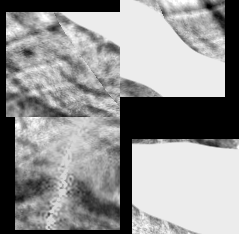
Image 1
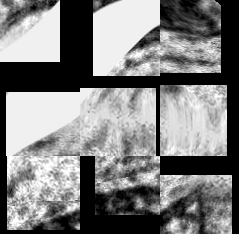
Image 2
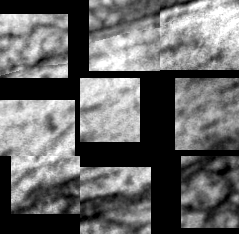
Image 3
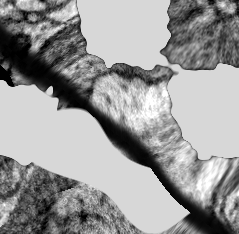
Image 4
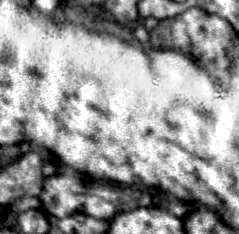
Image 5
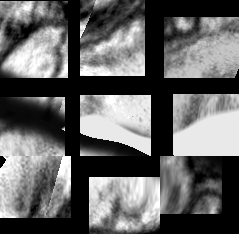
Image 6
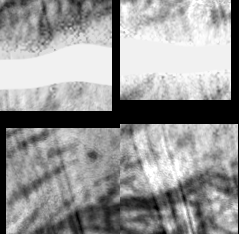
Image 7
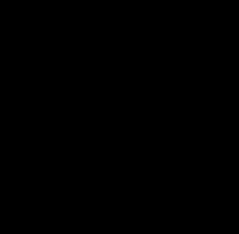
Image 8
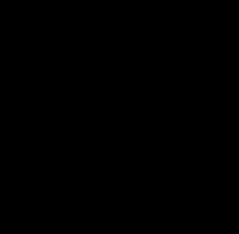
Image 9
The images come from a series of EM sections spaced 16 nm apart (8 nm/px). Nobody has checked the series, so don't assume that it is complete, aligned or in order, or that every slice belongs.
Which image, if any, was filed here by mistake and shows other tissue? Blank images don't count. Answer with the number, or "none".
4

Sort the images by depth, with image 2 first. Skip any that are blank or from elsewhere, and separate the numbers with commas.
2, 3, 1, 7, 6, 5

